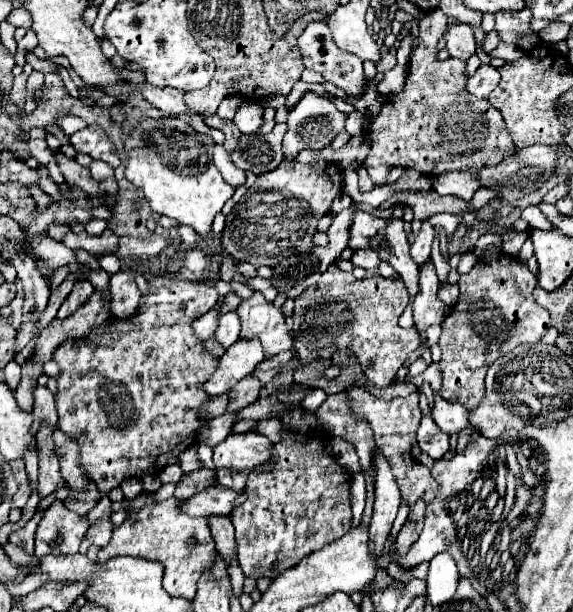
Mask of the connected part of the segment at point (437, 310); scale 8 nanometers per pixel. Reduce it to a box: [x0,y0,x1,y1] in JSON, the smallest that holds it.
[412,262,450,364]

